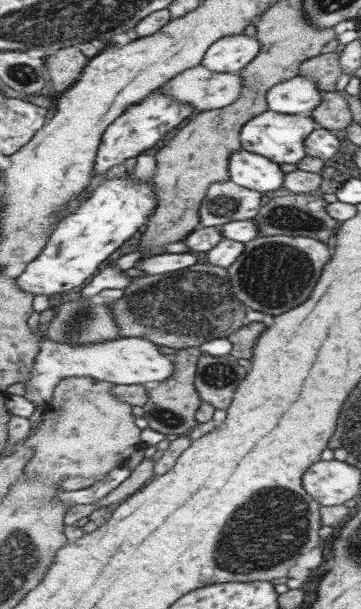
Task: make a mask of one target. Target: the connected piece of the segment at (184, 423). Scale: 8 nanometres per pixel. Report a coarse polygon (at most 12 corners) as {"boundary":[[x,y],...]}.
{"boundary":[[198,346],[179,349],[175,370],[149,384],[143,417],[168,437],[198,425],[203,400]]}

